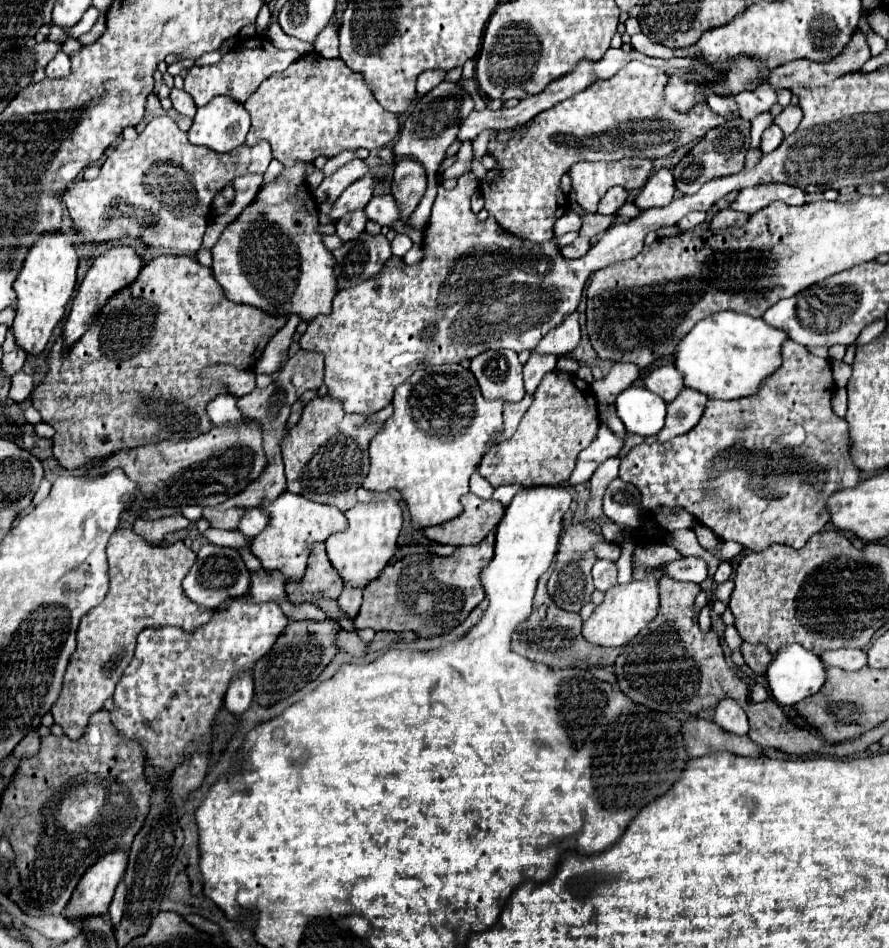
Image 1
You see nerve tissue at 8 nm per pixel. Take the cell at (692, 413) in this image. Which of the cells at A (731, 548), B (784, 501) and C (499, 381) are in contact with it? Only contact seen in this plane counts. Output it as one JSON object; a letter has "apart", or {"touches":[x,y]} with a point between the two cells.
{"A":"apart","B":{"touches":[687,431]},"C":"apart"}

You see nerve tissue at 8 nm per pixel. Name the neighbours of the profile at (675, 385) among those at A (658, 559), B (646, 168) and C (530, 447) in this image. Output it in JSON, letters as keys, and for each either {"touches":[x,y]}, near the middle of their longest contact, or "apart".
{"A":"apart","B":"apart","C":"apart"}

